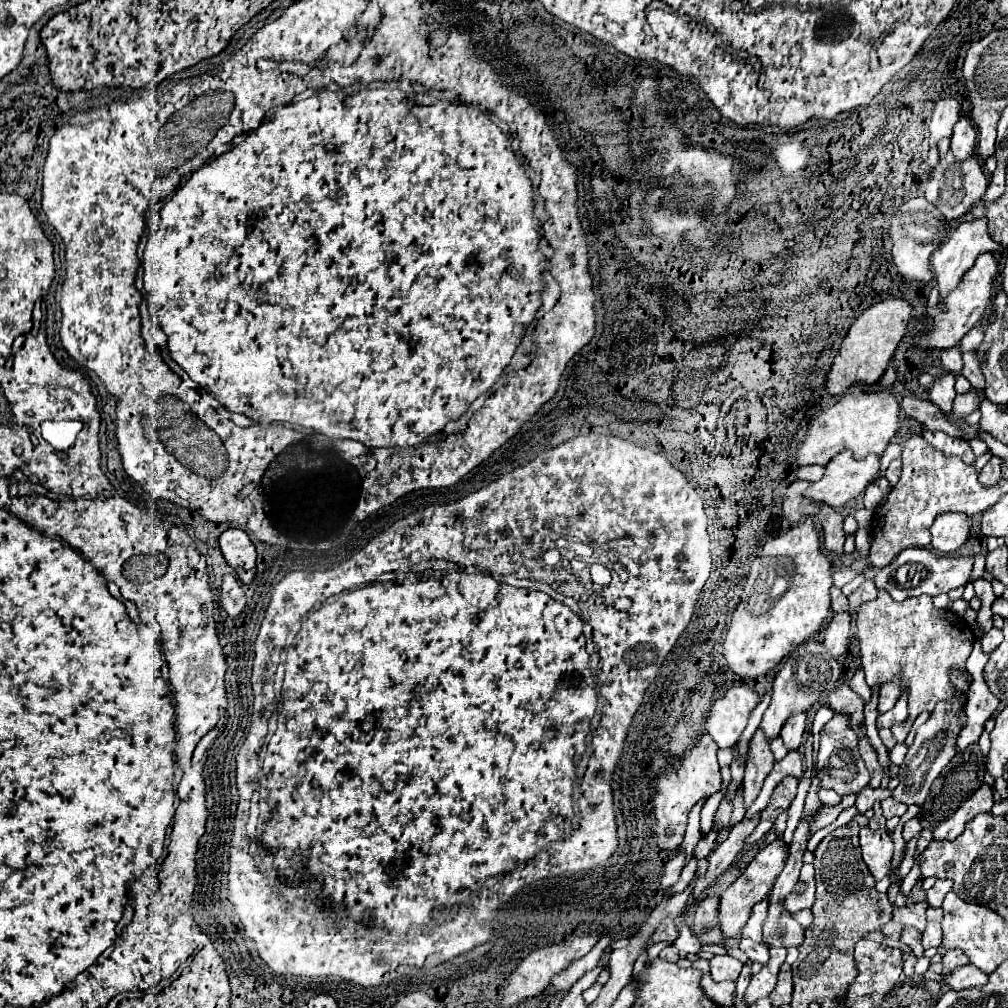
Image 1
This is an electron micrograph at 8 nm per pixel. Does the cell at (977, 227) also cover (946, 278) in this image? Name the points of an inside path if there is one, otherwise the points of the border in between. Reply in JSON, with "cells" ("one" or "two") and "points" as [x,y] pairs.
{"cells":"one","points":[[958,252]]}

